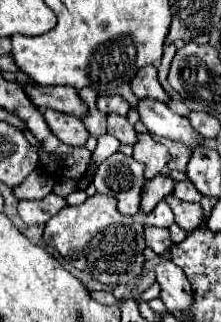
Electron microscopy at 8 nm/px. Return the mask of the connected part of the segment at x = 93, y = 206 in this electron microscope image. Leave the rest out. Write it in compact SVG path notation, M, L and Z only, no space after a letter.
M93 195L83 205L67 205L45 225L43 241L57 249L75 269L91 275L103 285L127 285L143 273L145 239L143 223L117 211L117 199L111 195Z

